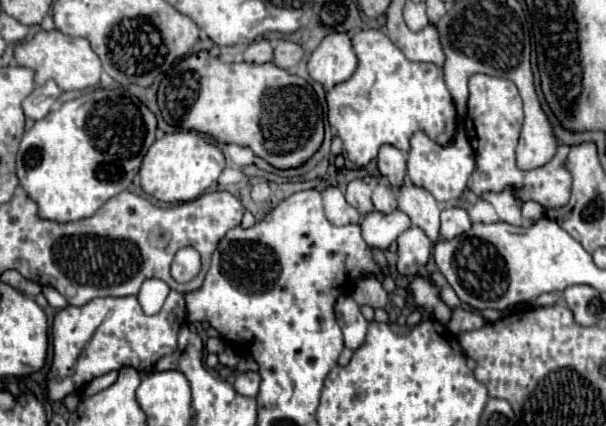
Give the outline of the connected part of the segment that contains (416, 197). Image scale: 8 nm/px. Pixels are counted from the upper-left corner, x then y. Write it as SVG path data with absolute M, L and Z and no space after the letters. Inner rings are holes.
M402 185L396 191L398 207L410 217L412 225L420 227L432 243L440 239L440 207L438 201L420 187L414 185Z

